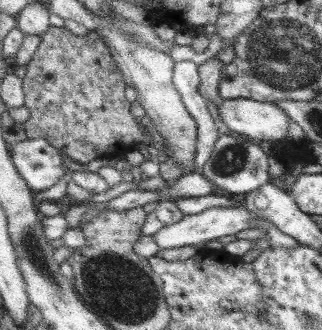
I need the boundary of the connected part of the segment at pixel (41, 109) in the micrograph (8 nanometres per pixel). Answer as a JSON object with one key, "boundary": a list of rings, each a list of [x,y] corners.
{"boundary":[[[50,26],[41,37],[39,47],[27,66],[23,78],[23,90],[25,107],[30,112],[30,118],[21,125],[28,139],[47,139],[56,150],[63,150],[70,160],[82,165],[96,160],[97,157],[125,156],[140,142],[153,144],[148,129],[145,128],[145,132],[142,132],[140,124],[130,114],[130,104],[128,99],[124,98],[124,90],[127,90],[124,74],[115,62],[108,43],[104,42],[96,32],[90,31],[86,36],[75,35],[66,28]]]}

